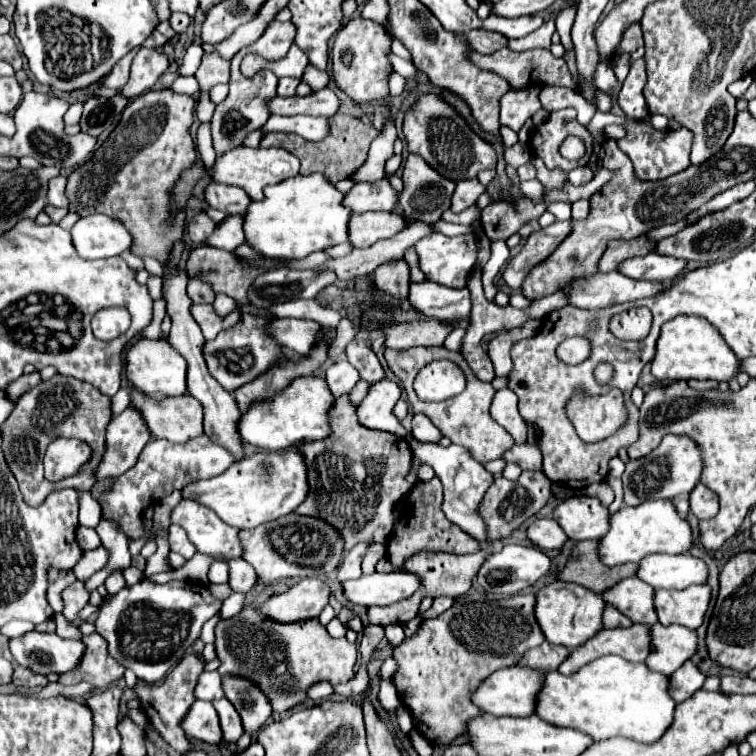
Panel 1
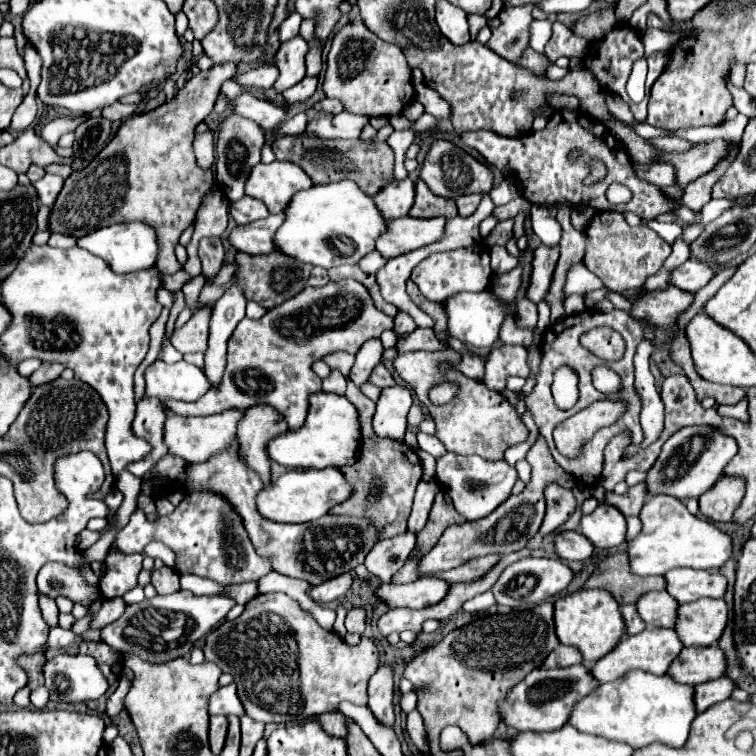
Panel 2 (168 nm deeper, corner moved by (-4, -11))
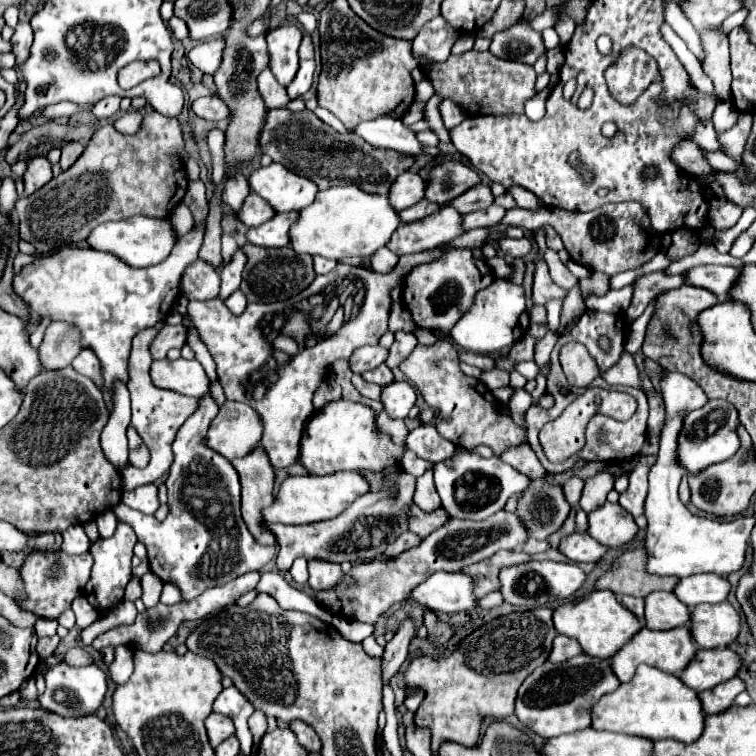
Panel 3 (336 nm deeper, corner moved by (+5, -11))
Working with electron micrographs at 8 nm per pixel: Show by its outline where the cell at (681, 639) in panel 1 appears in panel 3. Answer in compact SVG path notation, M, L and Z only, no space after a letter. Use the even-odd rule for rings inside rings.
M731 648L697 650L693 660L679 674L679 678L695 692L703 692L707 688L717 686L723 680L733 678L739 668L741 658Z

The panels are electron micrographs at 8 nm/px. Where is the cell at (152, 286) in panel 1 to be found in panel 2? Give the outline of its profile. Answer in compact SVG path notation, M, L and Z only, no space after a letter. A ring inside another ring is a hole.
M170 338L164 339L162 349L162 359L168 364L173 364L183 359L183 355L180 352L178 352L170 343Z

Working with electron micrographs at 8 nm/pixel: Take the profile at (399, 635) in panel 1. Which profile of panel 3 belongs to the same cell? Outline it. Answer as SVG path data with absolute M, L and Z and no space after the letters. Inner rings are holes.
M373 635L367 637L365 640L363 640L363 642L361 642L361 644L362 644L365 652L367 652L367 654L369 654L371 656L375 656L375 657L382 657L384 648L381 647L376 642L376 639Z

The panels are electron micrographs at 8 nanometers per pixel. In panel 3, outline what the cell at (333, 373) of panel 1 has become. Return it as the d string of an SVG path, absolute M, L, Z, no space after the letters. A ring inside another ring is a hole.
M361 346L357 348L349 358L349 368L353 374L363 374L367 370L377 368L381 362L385 362L387 350L381 346Z

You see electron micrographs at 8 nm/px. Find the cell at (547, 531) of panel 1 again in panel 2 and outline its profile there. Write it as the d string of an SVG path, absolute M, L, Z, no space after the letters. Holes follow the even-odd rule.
M556 532L556 554L562 560L588 560L594 546L580 532Z

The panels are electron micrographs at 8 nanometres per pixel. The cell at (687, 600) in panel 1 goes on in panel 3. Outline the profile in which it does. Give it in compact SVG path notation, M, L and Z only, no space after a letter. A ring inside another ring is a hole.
M729 602L697 604L691 610L689 628L699 648L727 646L737 638L739 614Z

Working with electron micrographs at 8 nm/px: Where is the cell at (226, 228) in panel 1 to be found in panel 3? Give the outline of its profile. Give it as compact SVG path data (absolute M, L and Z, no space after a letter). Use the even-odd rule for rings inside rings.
M285 212L285 214L275 214L273 220L267 220L265 224L257 228L247 230L247 240L253 246L261 248L279 248L287 246L287 232L297 218L297 212Z

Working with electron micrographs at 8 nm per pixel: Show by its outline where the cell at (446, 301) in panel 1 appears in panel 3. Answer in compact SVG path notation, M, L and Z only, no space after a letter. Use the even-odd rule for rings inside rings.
M495 280L491 286L475 294L473 306L457 320L449 336L457 342L459 348L477 354L497 354L505 348L511 348L529 328L529 314L525 306L525 294L521 286L515 286L507 280Z

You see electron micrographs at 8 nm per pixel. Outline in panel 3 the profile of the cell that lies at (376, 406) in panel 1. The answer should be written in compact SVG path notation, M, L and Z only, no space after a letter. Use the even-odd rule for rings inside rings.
M391 382L381 390L381 404L389 418L407 418L415 398L415 388L409 382Z

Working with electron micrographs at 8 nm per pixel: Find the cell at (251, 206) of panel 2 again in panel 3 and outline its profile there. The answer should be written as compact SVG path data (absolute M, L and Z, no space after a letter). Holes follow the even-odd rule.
M249 194L241 206L241 210L237 212L237 218L245 224L245 226L257 226L263 224L265 220L269 220L275 212L269 208L269 204L265 204L259 196Z

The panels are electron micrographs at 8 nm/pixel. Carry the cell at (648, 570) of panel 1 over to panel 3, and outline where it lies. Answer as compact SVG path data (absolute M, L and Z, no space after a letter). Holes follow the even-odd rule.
M693 574L689 578L679 578L673 592L689 608L703 602L717 604L727 598L729 582L717 574Z

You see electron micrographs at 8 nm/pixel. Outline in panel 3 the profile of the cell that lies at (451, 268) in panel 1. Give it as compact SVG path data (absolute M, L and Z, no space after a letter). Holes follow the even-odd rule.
M449 250L439 260L419 264L411 270L403 288L403 304L413 314L417 326L449 332L461 312L473 302L475 292L489 286L493 280L491 266L485 260L475 258L471 250Z

